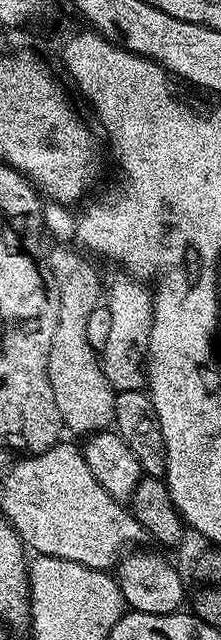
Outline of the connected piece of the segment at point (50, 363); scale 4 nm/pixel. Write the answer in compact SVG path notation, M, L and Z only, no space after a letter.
M55 248L45 256L46 267L50 268L51 279L55 281L59 290L57 330L53 334L47 359L49 386L53 386L53 398L57 402L57 410L63 419L64 429L68 433L76 432L79 438L92 436L95 432L108 431L114 425L116 394L107 377L106 367L101 363L100 353L93 346L89 346L89 337L85 335L85 329L89 327L89 314L93 314L93 310L101 303L105 288L104 285L99 285L98 270L86 260L88 259L86 255L83 256L78 256L71 248Z

